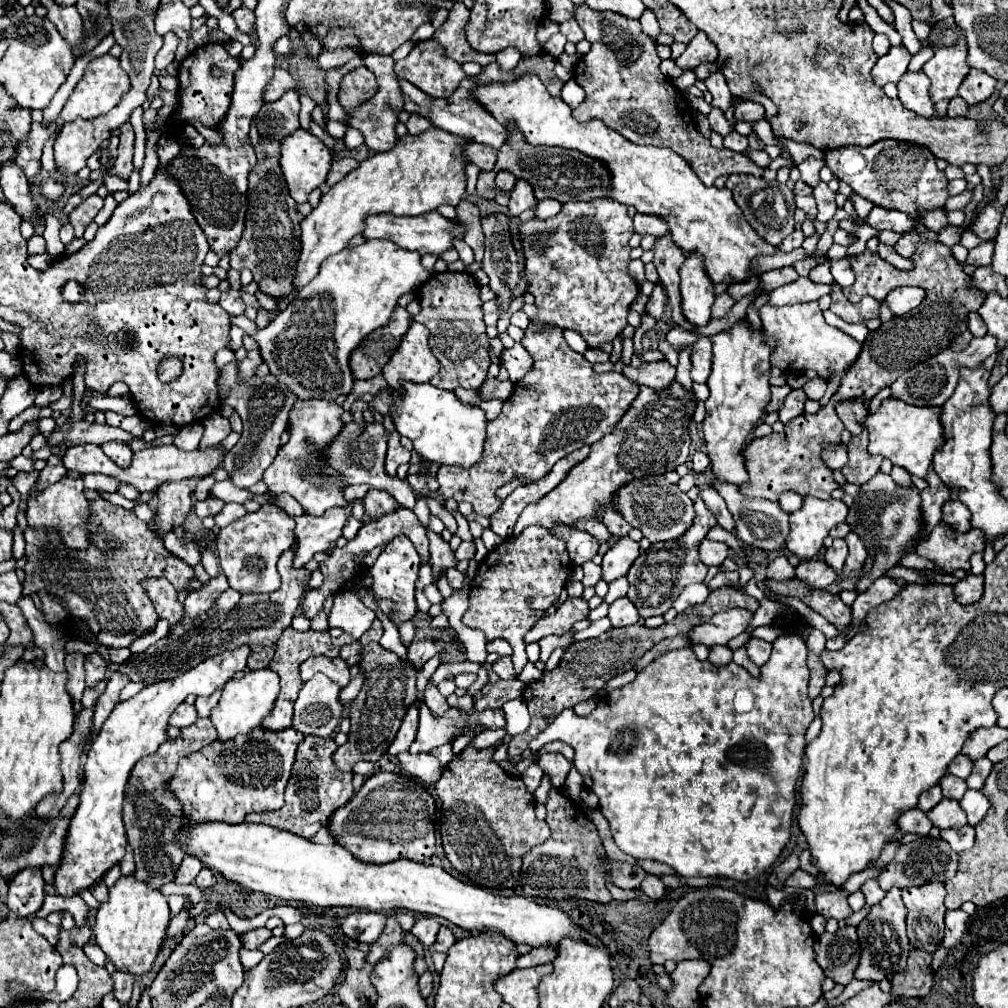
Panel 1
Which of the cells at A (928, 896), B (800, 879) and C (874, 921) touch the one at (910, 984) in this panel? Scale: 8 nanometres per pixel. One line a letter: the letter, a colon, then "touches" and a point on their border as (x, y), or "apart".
A: touches (922, 950)
B: apart
C: touches (904, 967)

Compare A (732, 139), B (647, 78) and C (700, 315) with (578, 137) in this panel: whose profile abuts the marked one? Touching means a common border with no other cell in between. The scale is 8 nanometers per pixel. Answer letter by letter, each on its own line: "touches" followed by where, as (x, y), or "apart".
A: apart
B: touches (643, 145)
C: touches (703, 264)

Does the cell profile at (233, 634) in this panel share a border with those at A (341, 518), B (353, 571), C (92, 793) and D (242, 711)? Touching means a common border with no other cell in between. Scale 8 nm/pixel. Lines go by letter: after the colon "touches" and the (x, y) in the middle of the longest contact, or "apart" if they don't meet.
A: touches (294, 557)
B: touches (303, 596)
C: touches (204, 659)
D: touches (259, 669)

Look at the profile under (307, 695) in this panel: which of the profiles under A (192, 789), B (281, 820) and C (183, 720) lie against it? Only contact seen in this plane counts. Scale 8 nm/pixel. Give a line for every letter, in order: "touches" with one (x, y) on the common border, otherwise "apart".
A: touches (298, 731)
B: touches (317, 736)
C: apart

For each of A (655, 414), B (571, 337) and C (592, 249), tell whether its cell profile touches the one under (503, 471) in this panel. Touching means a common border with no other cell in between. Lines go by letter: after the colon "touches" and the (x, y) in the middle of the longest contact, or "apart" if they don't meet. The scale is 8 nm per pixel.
A: touches (620, 419)
B: touches (569, 345)
C: touches (549, 323)

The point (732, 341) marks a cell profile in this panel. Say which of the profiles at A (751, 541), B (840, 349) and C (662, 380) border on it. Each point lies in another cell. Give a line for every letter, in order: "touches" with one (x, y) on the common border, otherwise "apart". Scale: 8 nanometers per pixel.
A: touches (725, 482)
B: touches (772, 347)
C: apart

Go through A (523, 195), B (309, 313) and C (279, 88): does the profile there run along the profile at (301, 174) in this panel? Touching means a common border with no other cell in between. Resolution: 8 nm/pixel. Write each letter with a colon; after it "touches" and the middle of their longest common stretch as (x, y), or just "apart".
A: apart
B: apart
C: apart

